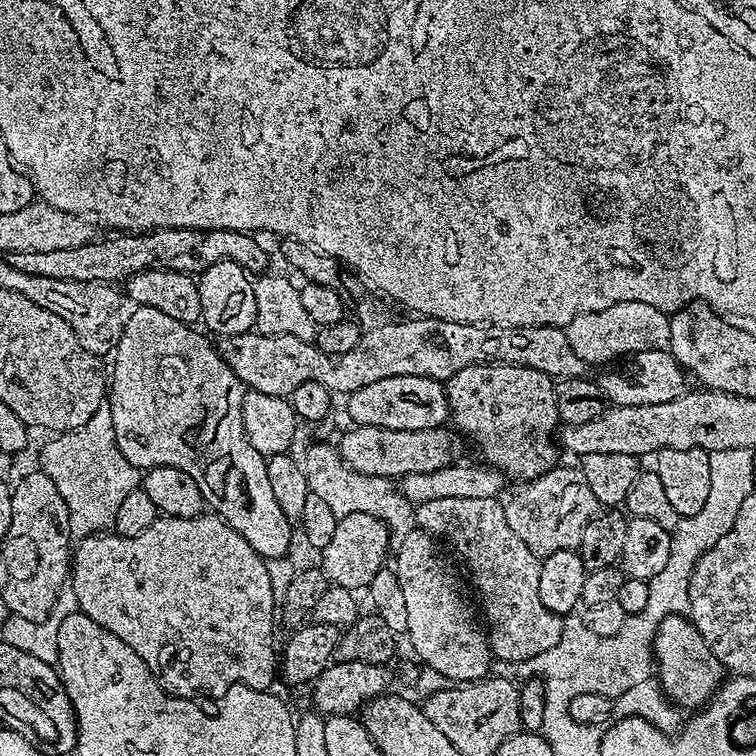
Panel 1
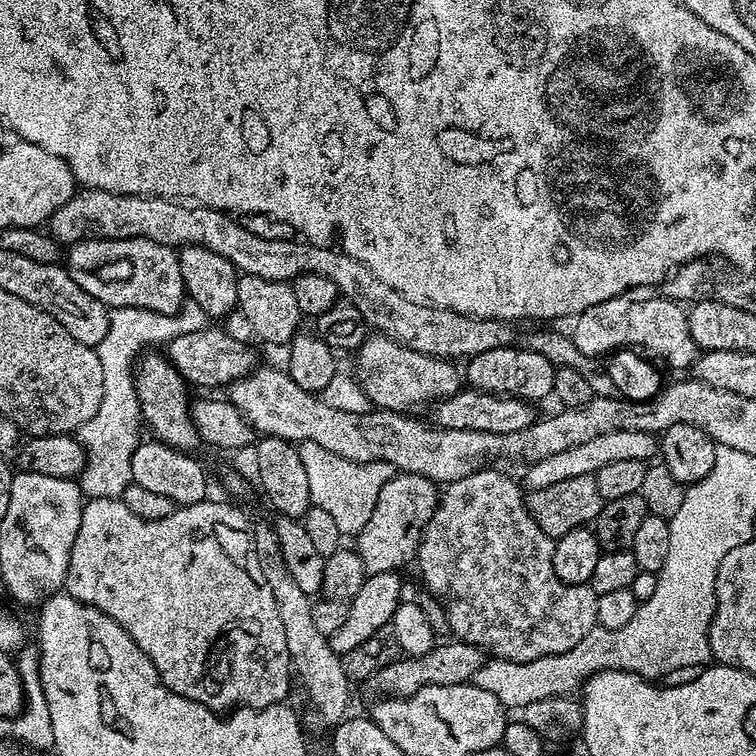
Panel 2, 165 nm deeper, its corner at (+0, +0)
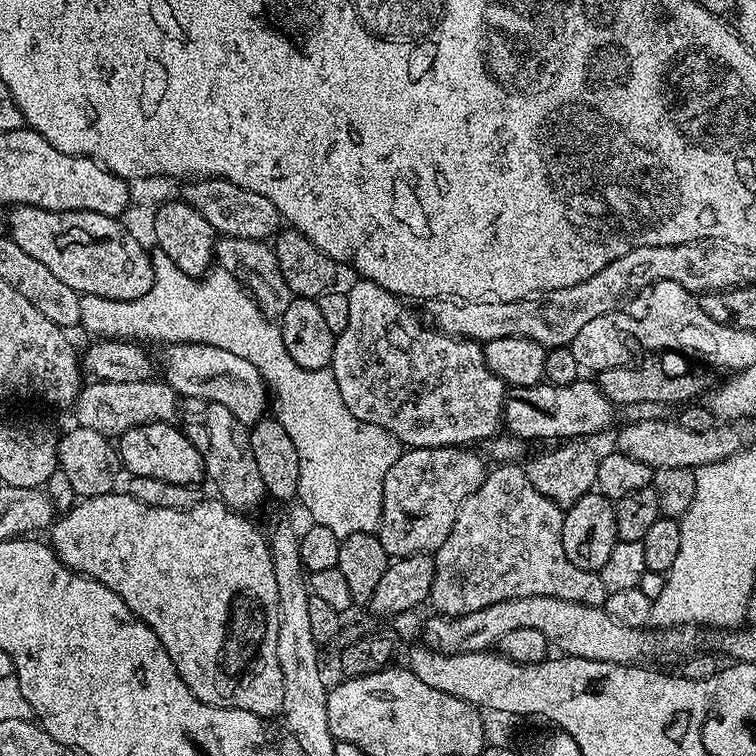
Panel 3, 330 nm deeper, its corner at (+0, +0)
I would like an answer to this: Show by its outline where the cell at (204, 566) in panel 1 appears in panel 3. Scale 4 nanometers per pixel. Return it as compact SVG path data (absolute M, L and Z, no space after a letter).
M113 490L106 494L77 499L72 507L53 523L50 529L50 535L52 535L50 546L55 550L56 557L67 568L80 573L81 576L87 576L89 580L102 582L102 586L114 590L114 594L118 594L118 598L122 598L122 602L130 606L132 613L142 622L146 622L146 626L150 626L154 634L158 634L182 682L186 682L186 686L202 702L219 708L250 710L250 714L272 718L275 717L272 715L280 712L282 706L282 666L278 666L278 586L274 583L274 566L265 533L263 531L260 533L248 520L251 519L247 515L232 511L219 498L206 498L198 506L183 512L182 510L158 510L154 506L146 506L138 502L128 495L127 491Z

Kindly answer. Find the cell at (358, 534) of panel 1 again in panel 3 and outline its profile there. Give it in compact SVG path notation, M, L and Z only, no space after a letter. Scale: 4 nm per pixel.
M468 446L401 451L384 479L378 535L386 554L399 558L416 552L435 553L446 542L462 502L482 486L486 475L484 464L485 457Z

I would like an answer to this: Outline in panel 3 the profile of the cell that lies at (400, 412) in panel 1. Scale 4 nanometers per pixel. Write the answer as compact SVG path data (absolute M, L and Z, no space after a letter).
M581 378L570 382L570 386L541 382L529 388L512 388L505 395L502 424L515 439L525 442L567 442L577 438L592 438L588 436L606 431L612 424L612 412L614 405L606 398L606 394L602 394L595 379Z

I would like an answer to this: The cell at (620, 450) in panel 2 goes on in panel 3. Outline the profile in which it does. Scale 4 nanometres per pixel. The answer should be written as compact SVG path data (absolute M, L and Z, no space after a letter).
M661 418L658 420L633 420L625 423L625 428L616 436L615 451L626 454L630 458L637 459L638 462L646 462L646 466L650 466L653 470L657 468L665 468L666 466L682 466L683 468L691 468L693 470L706 466L710 462L718 462L725 460L735 454L735 452L745 451L746 446L752 440L751 423L748 422L720 422L711 428L703 428L701 432L698 430L690 430L683 428L675 419Z

